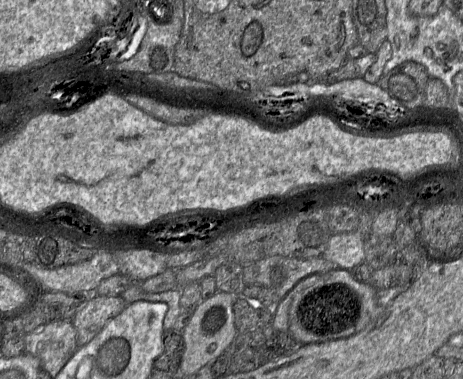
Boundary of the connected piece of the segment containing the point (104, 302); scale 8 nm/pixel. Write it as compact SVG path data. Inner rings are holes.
M91 294L72 319L77 347L90 342L126 305L121 296Z

